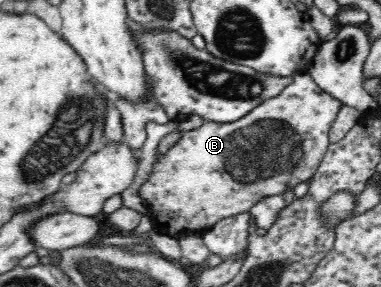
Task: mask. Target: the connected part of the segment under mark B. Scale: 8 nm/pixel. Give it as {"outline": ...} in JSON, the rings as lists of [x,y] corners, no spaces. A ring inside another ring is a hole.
{"outline":[[[308,71],[291,76],[292,83],[284,91],[258,104],[244,118],[226,123],[205,121],[197,129],[184,131],[164,154],[155,155],[149,177],[137,188],[140,198],[148,205],[146,214],[151,218],[152,229],[175,240],[190,234],[202,237],[212,224],[240,212],[249,212],[258,200],[280,196],[288,188],[294,190],[296,184],[314,176],[331,143],[331,124],[344,104],[322,91]]]}

